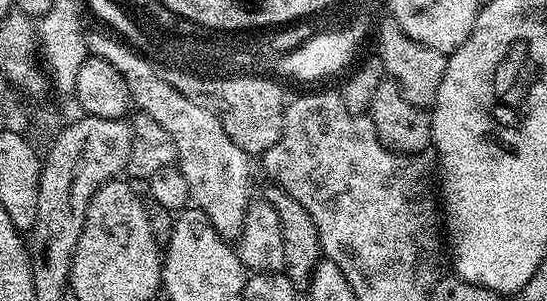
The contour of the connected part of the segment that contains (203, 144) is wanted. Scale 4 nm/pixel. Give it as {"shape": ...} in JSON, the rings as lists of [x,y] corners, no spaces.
{"shape":[[[92,30],[92,38],[86,38],[86,42],[92,42],[96,56],[109,62],[124,77],[124,82],[128,82],[133,107],[148,114],[148,118],[156,118],[156,122],[168,130],[178,155],[176,167],[188,182],[193,207],[208,214],[208,222],[216,226],[216,234],[220,234],[220,238],[238,241],[244,230],[244,214],[248,214],[248,206],[255,195],[254,172],[250,169],[251,153],[240,150],[240,146],[228,138],[222,119],[213,107],[193,96],[185,96],[176,90],[176,86],[168,86],[147,57],[130,44],[110,36],[105,36],[102,30]]]}

